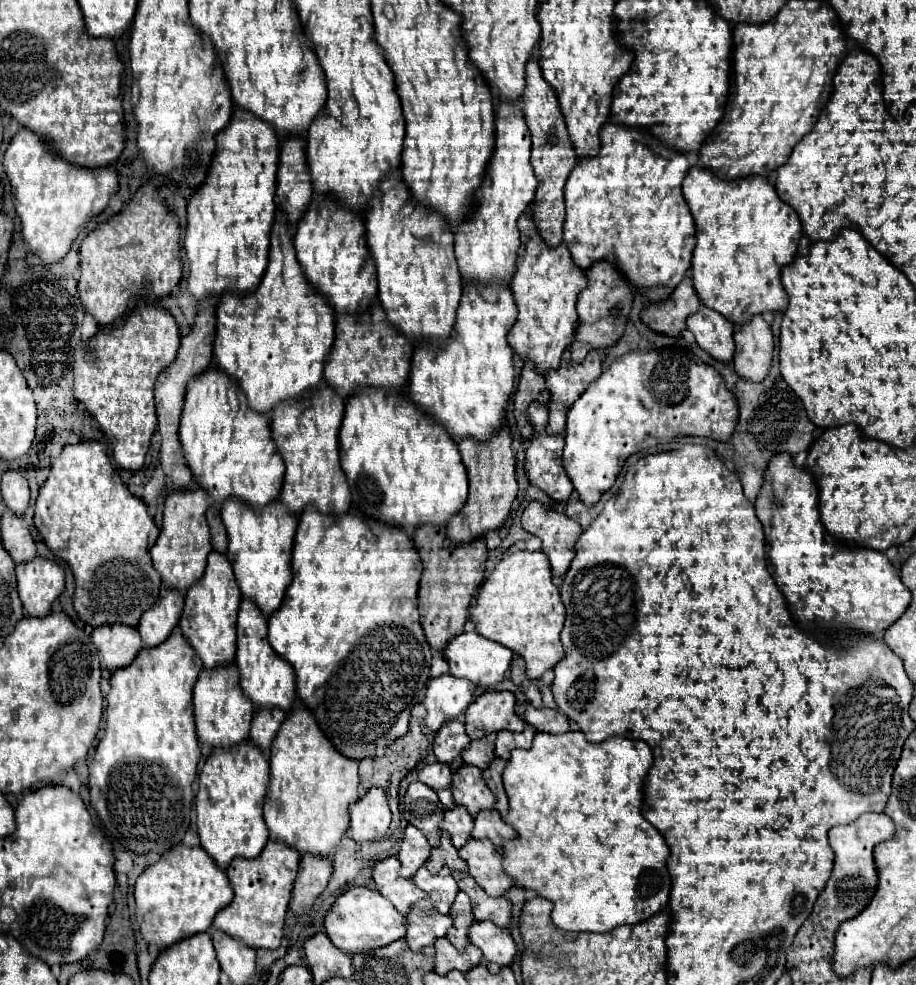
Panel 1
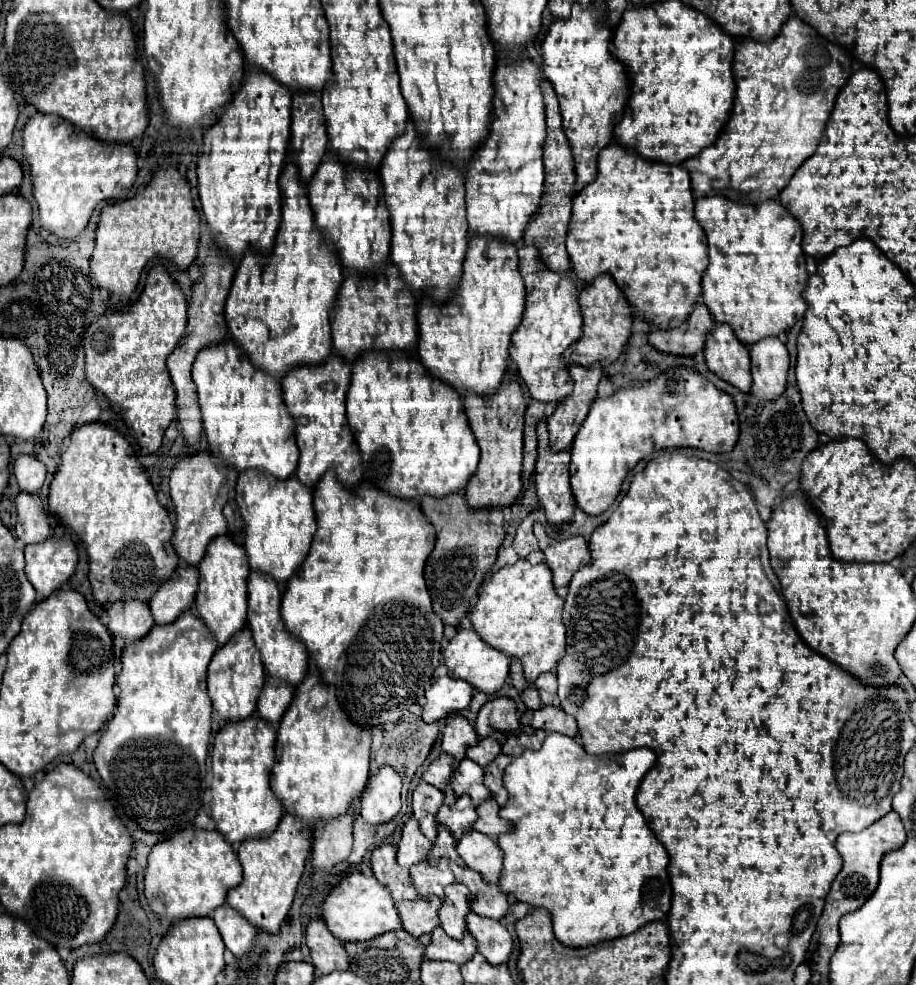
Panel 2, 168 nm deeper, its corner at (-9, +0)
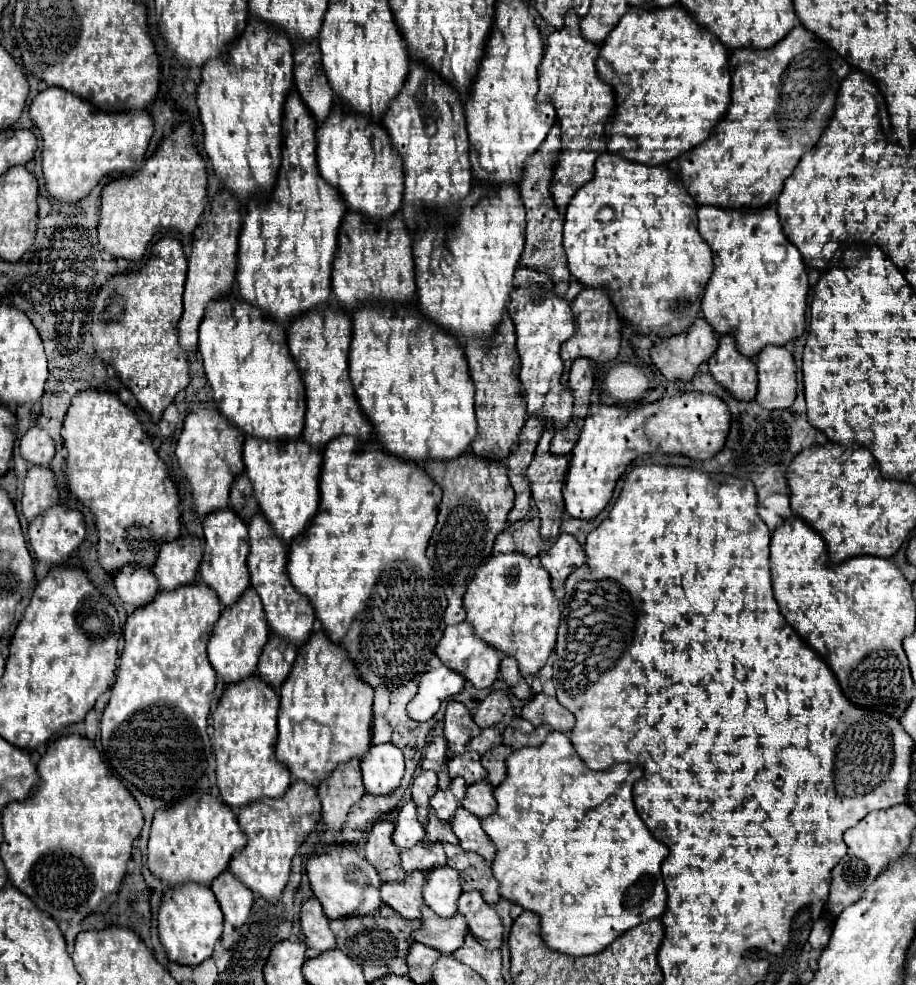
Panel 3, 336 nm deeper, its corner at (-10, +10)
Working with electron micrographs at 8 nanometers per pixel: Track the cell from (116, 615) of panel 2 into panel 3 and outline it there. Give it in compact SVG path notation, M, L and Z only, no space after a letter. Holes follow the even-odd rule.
M126 564L114 576L114 582L116 582L120 602L124 602L126 606L132 606L132 608L138 608L138 606L150 602L156 596L156 592L160 590L154 572L146 566Z

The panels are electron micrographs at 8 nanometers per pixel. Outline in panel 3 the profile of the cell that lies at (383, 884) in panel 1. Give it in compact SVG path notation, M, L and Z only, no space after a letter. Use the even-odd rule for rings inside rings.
M388 820L376 822L368 832L364 848L366 860L378 870L382 882L400 882L406 876L402 872L402 866L398 864L398 846L394 846L392 842L392 832L394 832L392 822Z

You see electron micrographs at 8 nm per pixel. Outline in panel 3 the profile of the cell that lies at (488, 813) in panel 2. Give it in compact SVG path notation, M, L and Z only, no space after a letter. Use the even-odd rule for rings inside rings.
M478 780L466 788L466 796L462 806L470 810L478 818L486 818L496 810L496 800L492 794L492 786L488 780Z

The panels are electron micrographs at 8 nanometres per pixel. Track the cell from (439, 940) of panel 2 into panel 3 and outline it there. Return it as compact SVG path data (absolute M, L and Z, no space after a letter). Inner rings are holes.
M422 906L420 920L422 920L422 926L412 932L412 938L442 954L452 954L454 950L458 950L468 932L466 918L460 912L456 912L450 918L442 918L432 908Z

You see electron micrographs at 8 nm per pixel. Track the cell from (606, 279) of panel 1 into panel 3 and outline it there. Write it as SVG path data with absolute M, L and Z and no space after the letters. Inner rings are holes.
M584 288L574 298L572 312L574 312L574 322L576 322L576 334L562 344L560 358L568 364L574 362L576 358L588 358L588 360L598 362L598 364L614 360L618 356L618 348L620 348L622 322L616 314L608 294L604 290L598 290L598 288Z

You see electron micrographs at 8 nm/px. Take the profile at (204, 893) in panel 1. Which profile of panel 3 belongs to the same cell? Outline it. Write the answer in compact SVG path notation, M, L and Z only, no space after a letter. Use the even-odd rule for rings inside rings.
M192 794L170 808L158 810L152 820L148 842L148 866L168 886L196 882L210 884L228 868L234 852L242 850L246 836L228 804L212 794Z

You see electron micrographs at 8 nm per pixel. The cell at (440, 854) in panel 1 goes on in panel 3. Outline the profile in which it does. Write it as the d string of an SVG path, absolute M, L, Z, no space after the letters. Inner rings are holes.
M432 810L428 814L426 836L430 838L430 842L450 842L450 844L458 844L458 838L452 832L452 826L448 822L444 822L444 820L438 820Z

